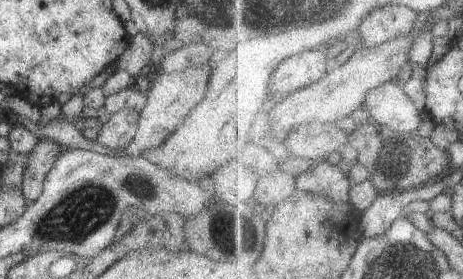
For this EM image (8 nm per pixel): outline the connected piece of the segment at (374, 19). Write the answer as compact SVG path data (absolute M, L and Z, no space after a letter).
M386 5L375 8L361 26L364 45L358 48L375 47L394 39L408 36L419 28L419 12L406 5Z

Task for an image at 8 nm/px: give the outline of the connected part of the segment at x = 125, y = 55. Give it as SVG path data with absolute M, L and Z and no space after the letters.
M138 33L130 37L126 50L123 50L115 62L117 70L125 70L136 80L151 67L150 58L154 47L145 34Z

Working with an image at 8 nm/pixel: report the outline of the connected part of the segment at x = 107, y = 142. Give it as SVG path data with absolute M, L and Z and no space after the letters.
M123 107L112 113L105 125L99 128L96 142L106 148L120 151L134 138L138 127L139 111Z

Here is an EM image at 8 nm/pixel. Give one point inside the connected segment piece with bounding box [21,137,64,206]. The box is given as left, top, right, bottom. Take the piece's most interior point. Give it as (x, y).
(41, 159)

